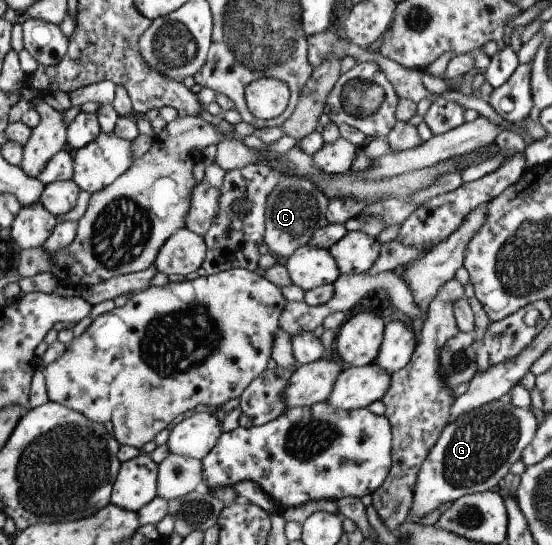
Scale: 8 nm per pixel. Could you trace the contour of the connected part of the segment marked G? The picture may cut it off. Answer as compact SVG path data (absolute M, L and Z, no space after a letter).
M500 398L449 421L416 474L410 514L421 517L463 495L496 490L509 466L533 438L535 426L535 417L528 408L517 408Z

